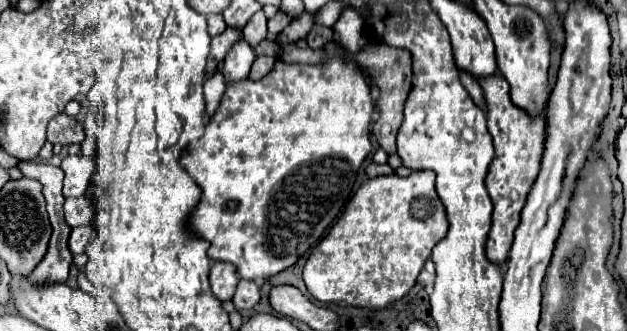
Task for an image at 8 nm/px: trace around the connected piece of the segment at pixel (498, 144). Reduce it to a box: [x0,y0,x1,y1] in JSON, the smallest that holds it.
[478,73,546,263]

